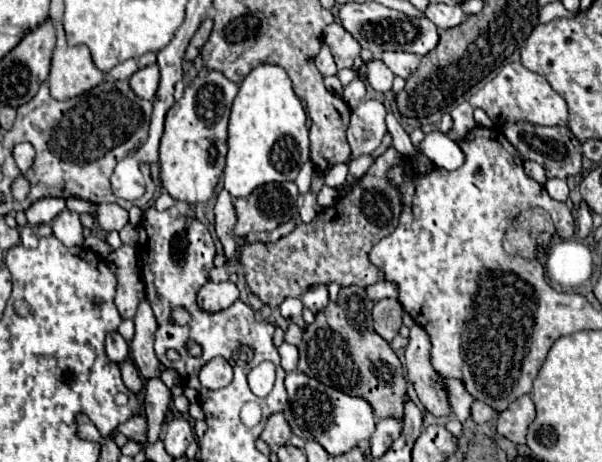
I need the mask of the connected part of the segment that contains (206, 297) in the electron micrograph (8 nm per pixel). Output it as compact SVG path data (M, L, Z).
M207 282L197 296L201 310L219 312L239 300L239 290L233 282Z

